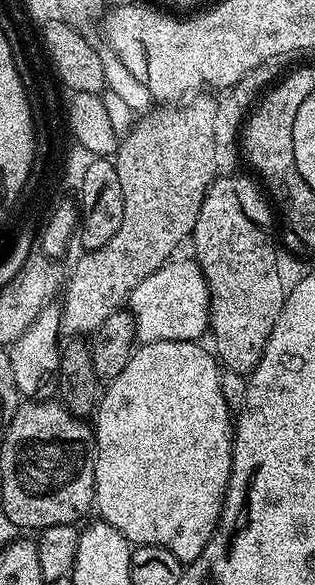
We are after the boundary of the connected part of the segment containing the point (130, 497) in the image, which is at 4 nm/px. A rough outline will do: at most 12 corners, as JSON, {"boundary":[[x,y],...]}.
{"boundary":[[150,341],[104,386],[95,509],[181,562],[221,518],[219,362]]}

